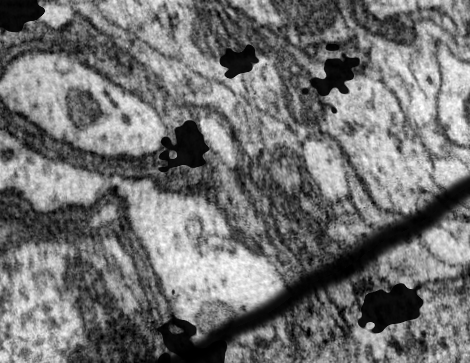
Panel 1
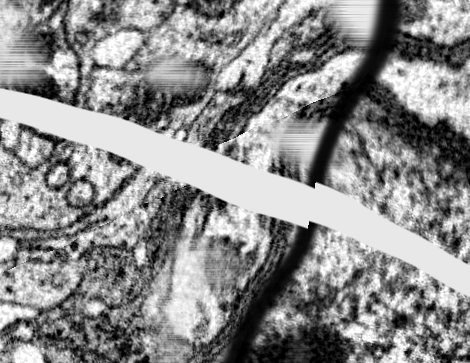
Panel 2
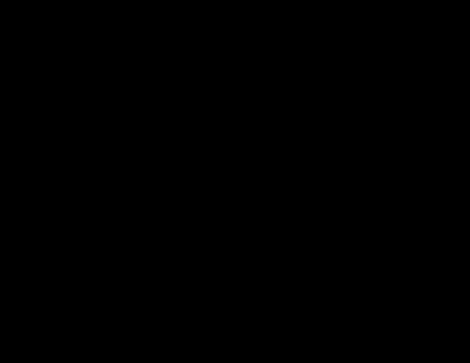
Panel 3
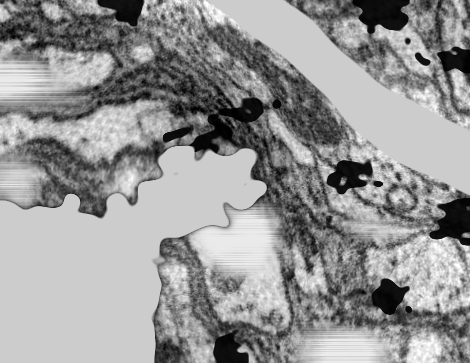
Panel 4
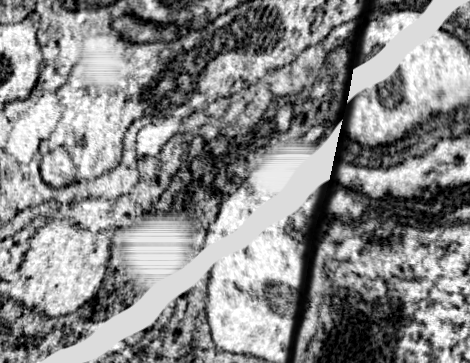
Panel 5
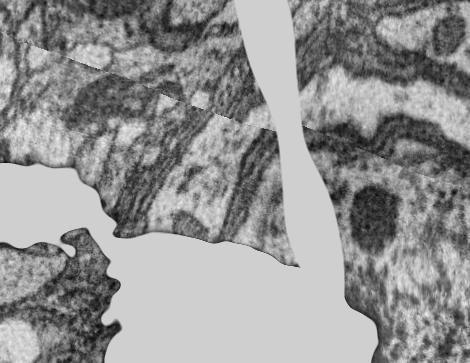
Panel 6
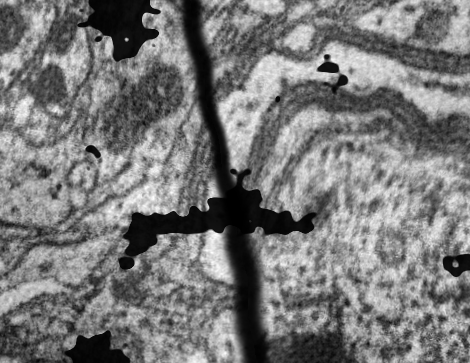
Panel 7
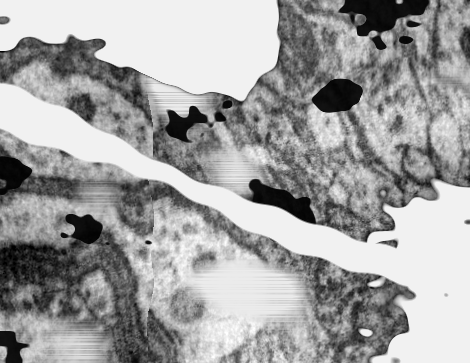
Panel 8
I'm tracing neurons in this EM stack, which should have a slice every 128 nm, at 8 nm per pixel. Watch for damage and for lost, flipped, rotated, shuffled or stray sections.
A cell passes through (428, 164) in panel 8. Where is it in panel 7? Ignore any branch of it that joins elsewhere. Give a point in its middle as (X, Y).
(82, 175)

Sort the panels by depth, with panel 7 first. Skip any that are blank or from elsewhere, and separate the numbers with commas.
7, 2, 6, 4, 5, 1, 8

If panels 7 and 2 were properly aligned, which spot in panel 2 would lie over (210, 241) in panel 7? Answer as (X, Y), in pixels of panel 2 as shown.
(174, 279)

